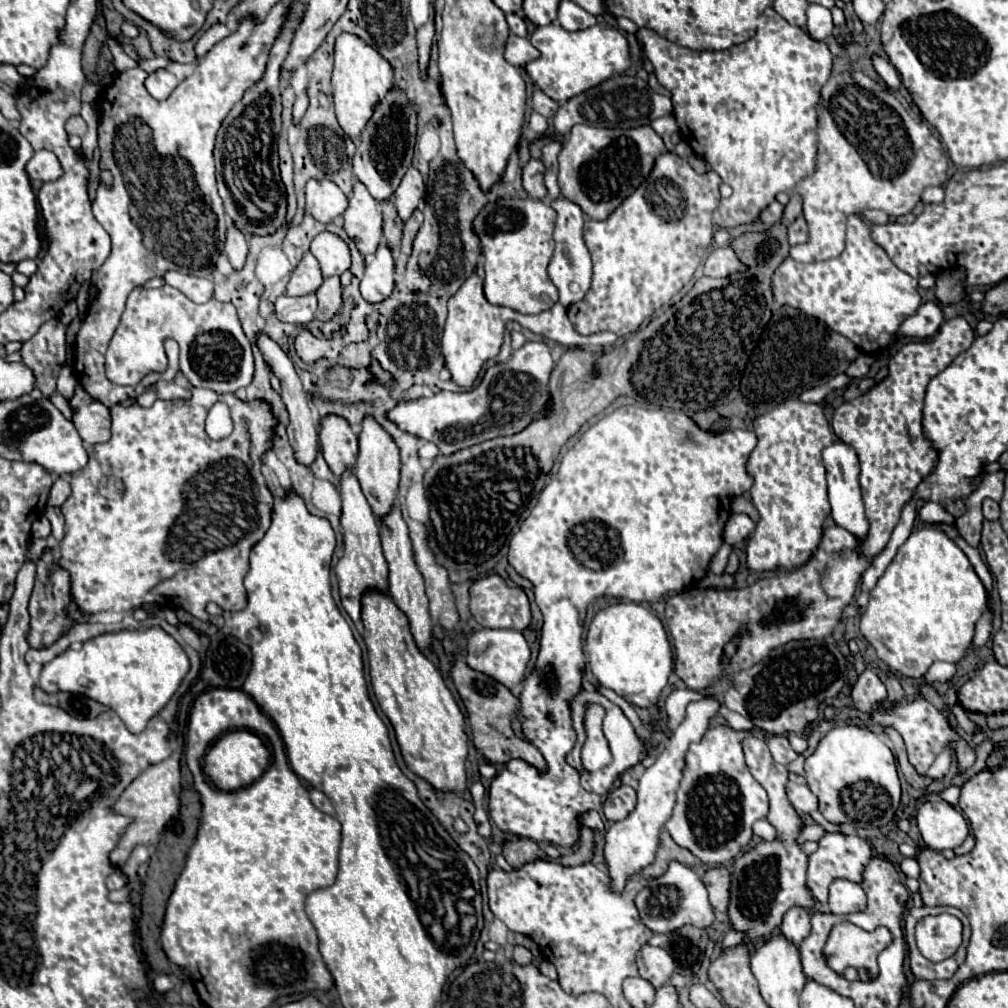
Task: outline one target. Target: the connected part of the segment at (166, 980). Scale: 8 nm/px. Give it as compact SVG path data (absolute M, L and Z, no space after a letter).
M159 973L159 975L153 975L153 977L151 977L151 987L153 987L157 993L167 993L169 989L173 989L173 986L174 981L169 975Z

